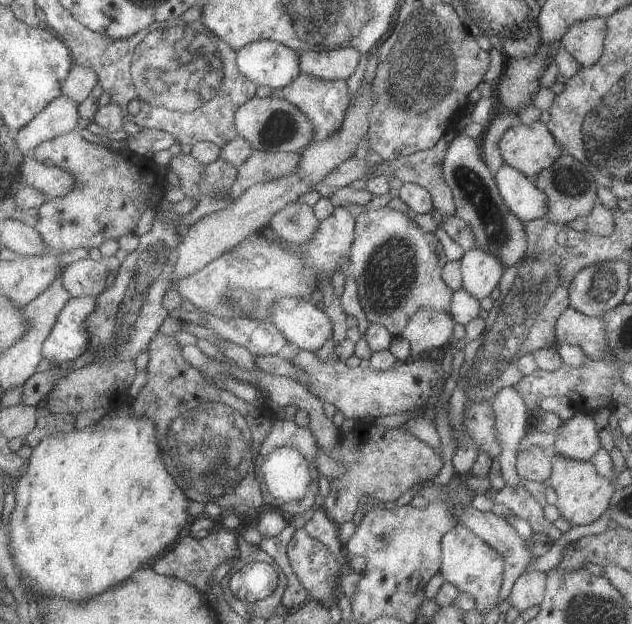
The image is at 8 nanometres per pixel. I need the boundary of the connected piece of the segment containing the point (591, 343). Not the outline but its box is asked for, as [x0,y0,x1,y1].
[554,308,605,360]

